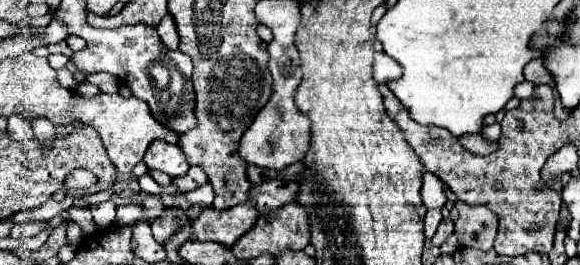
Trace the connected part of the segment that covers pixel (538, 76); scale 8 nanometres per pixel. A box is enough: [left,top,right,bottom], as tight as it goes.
[529,57,553,91]

